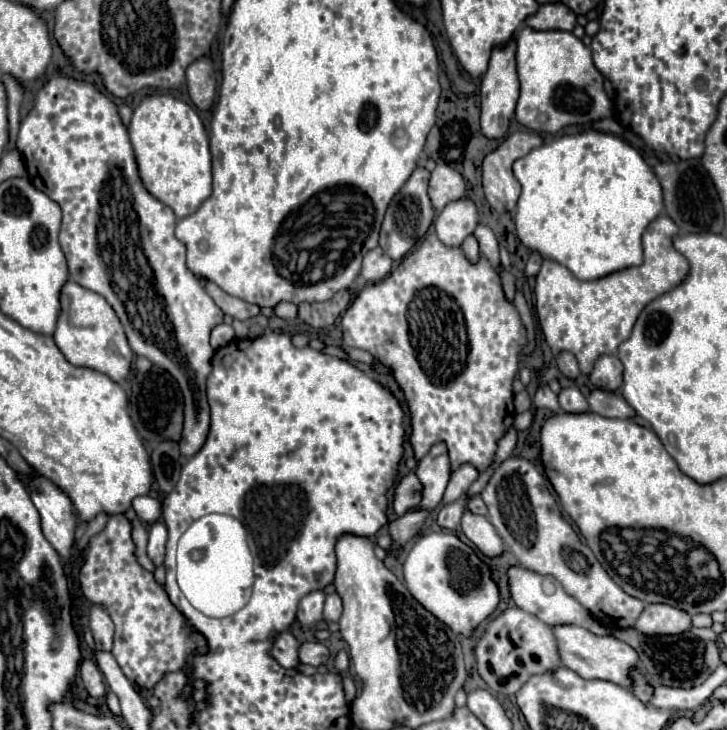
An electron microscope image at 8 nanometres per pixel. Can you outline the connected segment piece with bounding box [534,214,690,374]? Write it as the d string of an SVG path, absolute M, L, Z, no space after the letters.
M666 214L650 222L642 236L644 264L614 272L596 282L582 282L558 262L544 260L536 276L536 310L546 342L554 354L568 350L578 358L582 374L590 374L592 364L602 354L616 354L620 342L628 340L644 306L668 290L676 288L690 274L688 260L672 246L678 226Z

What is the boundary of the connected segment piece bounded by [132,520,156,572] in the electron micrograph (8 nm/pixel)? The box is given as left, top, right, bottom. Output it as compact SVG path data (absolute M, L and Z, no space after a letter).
M134 520L132 522L132 538L134 538L134 542L136 542L136 556L138 556L138 562L140 562L140 566L144 566L146 570L150 570L150 572L154 572L156 570L156 566L154 566L154 562L148 558L148 554L146 554L146 542L148 542L148 532L146 532L146 528L144 528L144 524L140 522L140 520Z

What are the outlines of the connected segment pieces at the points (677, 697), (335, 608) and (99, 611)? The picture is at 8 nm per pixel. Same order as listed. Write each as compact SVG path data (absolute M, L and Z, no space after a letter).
M654 684L654 696L650 698L650 704L664 710L676 710L676 712L692 710L694 712L706 702L708 698L706 692L708 690L704 690L704 686L682 690L682 688L668 688L668 686Z
M338 594L326 596L326 604L324 604L324 620L336 622L336 620L340 620L340 614L342 614L340 596L338 596Z
M92 606L90 608L90 630L96 642L96 650L112 650L112 640L114 640L114 624L108 616L108 612L102 606Z

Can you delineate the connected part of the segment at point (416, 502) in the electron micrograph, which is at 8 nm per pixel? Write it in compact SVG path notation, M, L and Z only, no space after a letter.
M410 472L406 478L402 478L402 484L396 486L396 496L394 496L396 514L402 516L410 510L416 510L420 506L420 498L422 498L420 480L416 478L414 472Z

